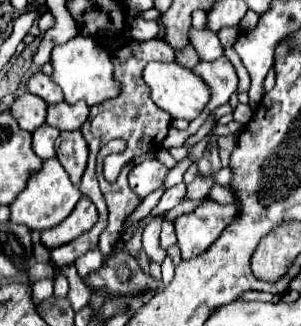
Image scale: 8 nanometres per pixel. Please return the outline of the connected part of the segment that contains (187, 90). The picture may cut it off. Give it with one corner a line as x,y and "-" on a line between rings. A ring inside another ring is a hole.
173,61
173,63
149,63
143,71
143,79
151,89
153,103
159,109
167,111
175,119
185,119
185,121
197,119
211,97
207,83
199,75
195,75
191,69
181,67
177,61

